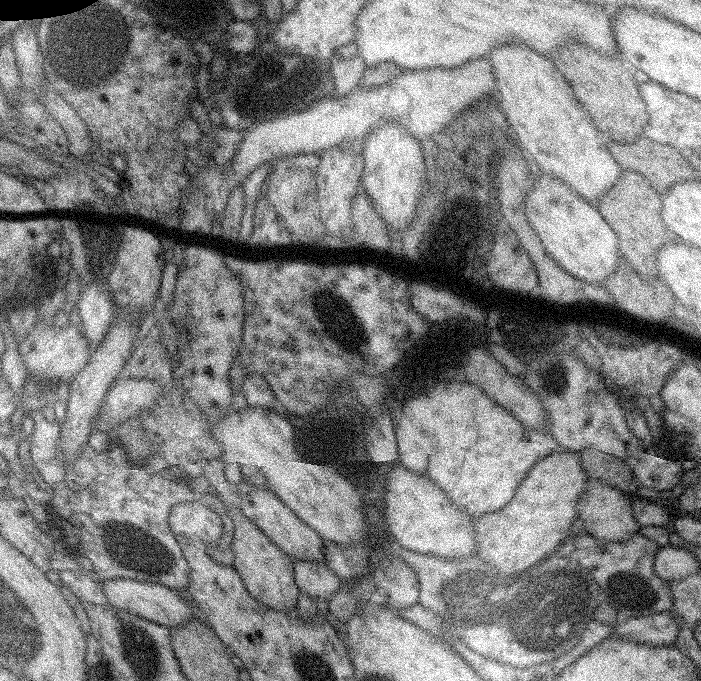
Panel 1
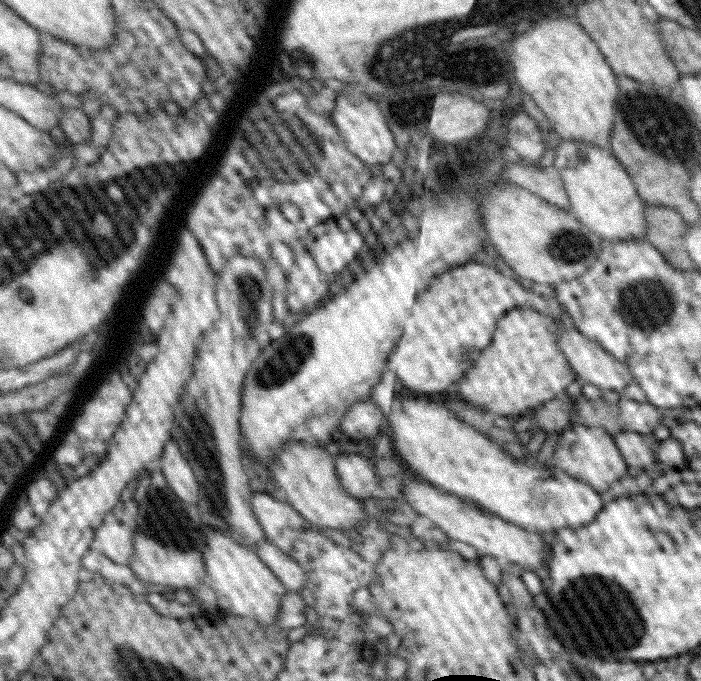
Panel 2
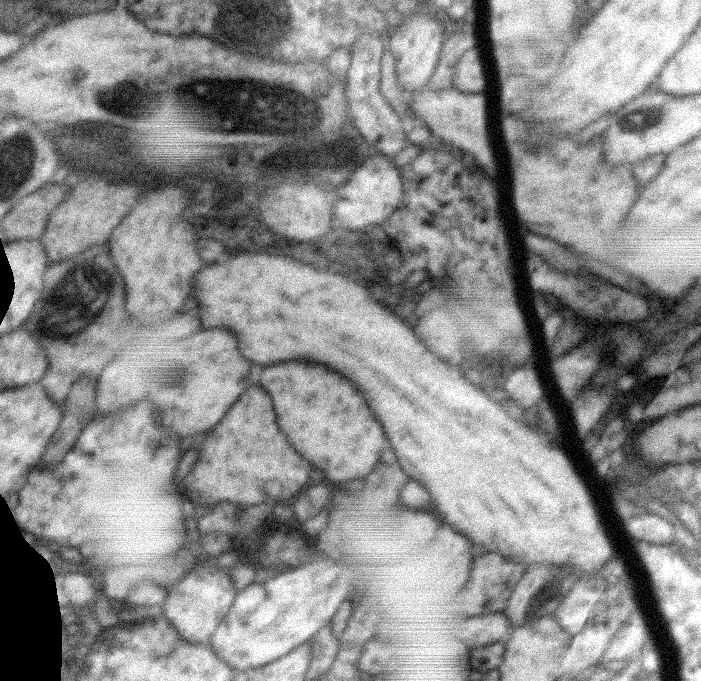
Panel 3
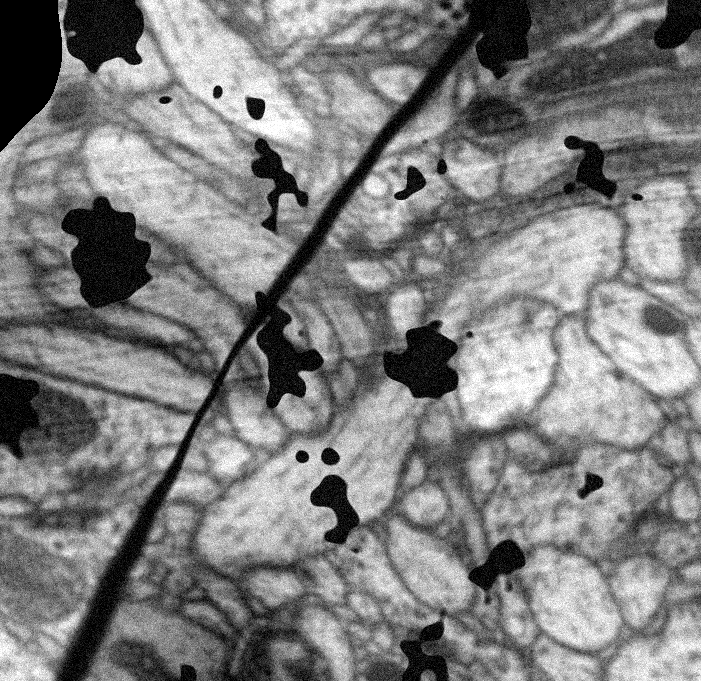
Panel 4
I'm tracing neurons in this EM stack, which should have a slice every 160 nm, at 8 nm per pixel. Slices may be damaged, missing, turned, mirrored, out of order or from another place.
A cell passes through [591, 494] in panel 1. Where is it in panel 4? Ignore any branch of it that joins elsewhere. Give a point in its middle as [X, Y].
[639, 586]

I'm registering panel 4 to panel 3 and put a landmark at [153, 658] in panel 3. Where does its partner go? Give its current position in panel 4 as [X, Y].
[678, 633]

